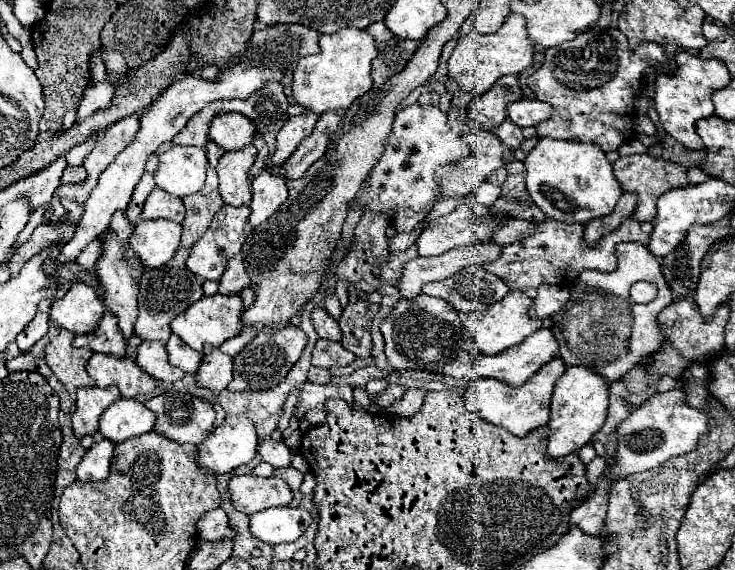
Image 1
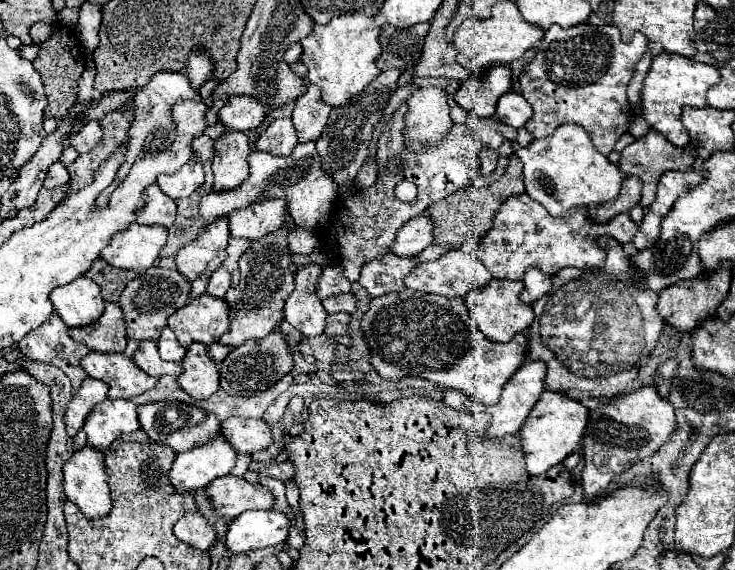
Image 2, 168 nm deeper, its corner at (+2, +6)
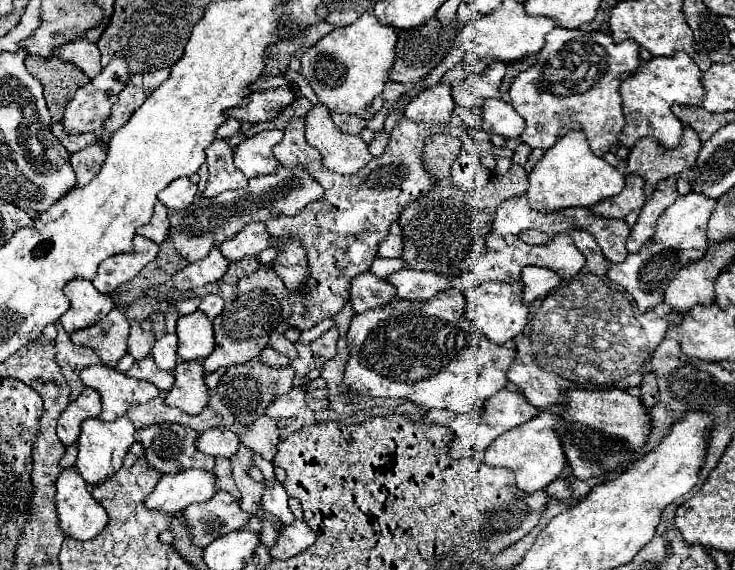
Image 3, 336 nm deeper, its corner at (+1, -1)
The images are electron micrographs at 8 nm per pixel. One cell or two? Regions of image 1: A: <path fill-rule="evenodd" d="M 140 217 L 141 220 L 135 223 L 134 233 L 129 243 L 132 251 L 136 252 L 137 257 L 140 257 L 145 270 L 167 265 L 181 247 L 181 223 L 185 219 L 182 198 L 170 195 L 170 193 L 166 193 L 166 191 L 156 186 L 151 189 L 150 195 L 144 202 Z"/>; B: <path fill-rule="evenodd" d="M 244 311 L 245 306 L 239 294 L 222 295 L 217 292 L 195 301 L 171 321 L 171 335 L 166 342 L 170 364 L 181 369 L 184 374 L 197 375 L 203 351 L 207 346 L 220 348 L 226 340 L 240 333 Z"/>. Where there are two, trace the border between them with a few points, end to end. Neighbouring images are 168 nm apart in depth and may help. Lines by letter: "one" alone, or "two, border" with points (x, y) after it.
A: two, border (141, 219), (167, 218), (180, 224)
B: two, border (171, 334), (176, 334), (185, 343), (202, 354)

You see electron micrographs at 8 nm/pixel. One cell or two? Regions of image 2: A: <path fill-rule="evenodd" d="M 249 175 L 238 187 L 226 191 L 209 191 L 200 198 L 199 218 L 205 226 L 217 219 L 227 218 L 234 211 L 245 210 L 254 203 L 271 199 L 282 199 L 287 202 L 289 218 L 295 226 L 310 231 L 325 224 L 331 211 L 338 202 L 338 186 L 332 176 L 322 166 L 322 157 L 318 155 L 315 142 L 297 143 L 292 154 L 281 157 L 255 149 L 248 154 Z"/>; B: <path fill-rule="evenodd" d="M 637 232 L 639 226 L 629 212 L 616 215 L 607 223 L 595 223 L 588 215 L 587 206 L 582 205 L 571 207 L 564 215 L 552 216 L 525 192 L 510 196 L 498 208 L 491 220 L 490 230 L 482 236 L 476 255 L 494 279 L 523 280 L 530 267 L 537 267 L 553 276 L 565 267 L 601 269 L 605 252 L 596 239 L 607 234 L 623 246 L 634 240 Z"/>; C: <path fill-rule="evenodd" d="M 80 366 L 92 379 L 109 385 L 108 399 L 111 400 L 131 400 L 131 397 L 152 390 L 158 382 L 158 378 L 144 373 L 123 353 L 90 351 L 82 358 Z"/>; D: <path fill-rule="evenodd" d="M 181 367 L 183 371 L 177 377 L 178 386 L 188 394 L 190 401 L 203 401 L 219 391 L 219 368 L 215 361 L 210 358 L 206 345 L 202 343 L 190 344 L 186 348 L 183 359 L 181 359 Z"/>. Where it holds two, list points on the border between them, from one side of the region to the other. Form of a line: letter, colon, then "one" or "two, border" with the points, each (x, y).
A: one
B: one
C: one
D: one

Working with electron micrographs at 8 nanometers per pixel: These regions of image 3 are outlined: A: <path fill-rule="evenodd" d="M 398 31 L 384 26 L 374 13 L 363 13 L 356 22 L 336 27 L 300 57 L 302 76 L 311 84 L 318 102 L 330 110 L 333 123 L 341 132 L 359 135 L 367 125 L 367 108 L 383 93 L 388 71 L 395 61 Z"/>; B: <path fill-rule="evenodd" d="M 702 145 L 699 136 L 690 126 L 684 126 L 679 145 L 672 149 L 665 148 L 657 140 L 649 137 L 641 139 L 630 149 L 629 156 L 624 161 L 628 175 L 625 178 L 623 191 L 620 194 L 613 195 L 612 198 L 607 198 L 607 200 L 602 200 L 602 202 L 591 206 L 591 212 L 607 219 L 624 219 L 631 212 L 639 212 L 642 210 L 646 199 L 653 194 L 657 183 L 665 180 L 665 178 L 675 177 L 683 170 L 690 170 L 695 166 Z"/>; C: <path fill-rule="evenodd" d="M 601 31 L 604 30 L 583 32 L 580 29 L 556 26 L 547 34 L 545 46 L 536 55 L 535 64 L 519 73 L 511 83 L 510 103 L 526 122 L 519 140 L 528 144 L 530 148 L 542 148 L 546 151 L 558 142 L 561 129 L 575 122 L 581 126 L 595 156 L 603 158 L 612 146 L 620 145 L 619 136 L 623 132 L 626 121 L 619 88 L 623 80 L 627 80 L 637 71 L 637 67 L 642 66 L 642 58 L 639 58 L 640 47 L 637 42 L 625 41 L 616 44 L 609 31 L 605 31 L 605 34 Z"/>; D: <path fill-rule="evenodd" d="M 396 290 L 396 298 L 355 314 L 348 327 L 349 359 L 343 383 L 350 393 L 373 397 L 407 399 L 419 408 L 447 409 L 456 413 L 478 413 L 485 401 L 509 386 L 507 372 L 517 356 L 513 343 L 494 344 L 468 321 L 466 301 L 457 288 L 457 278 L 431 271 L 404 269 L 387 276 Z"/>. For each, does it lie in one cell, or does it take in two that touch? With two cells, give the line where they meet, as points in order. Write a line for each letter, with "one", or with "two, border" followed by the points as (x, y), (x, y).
A: two, border (330, 113), (354, 112), (362, 115)
B: two, border (628, 175), (633, 173), (643, 179), (643, 191), (647, 197)
C: one
D: two, border (453, 289), (445, 289), (423, 300), (396, 298)

